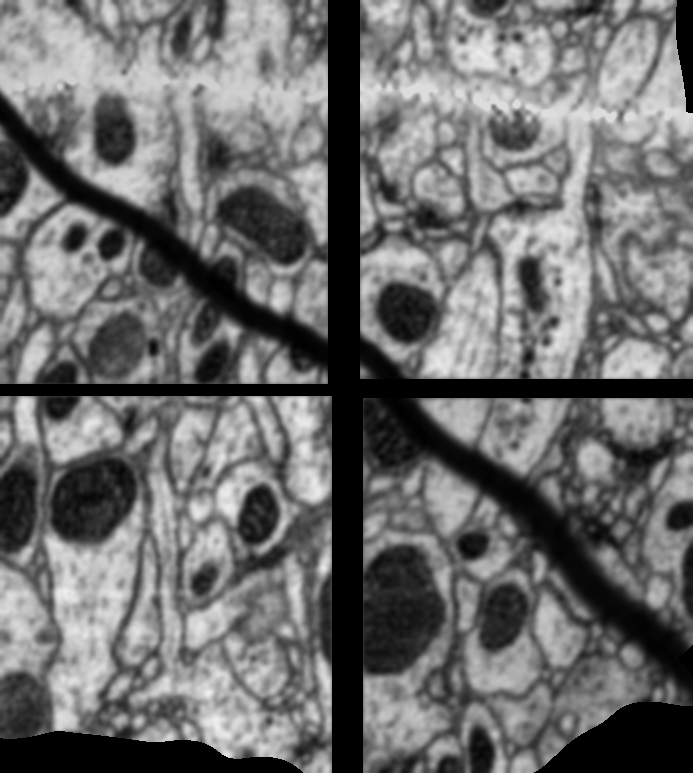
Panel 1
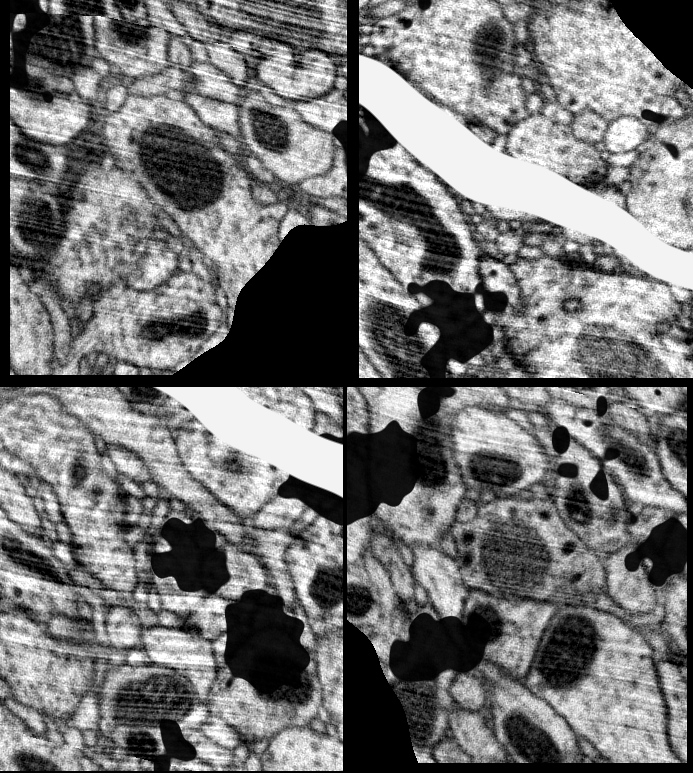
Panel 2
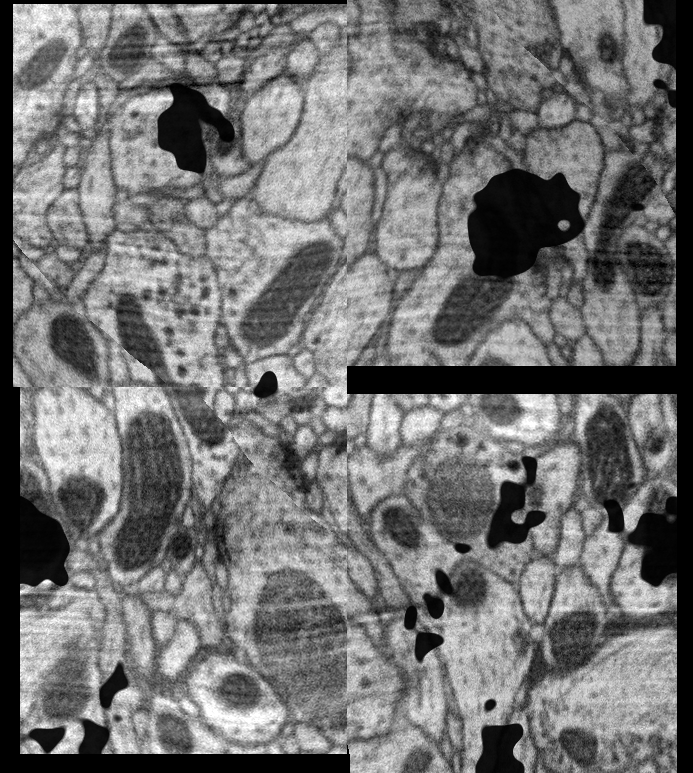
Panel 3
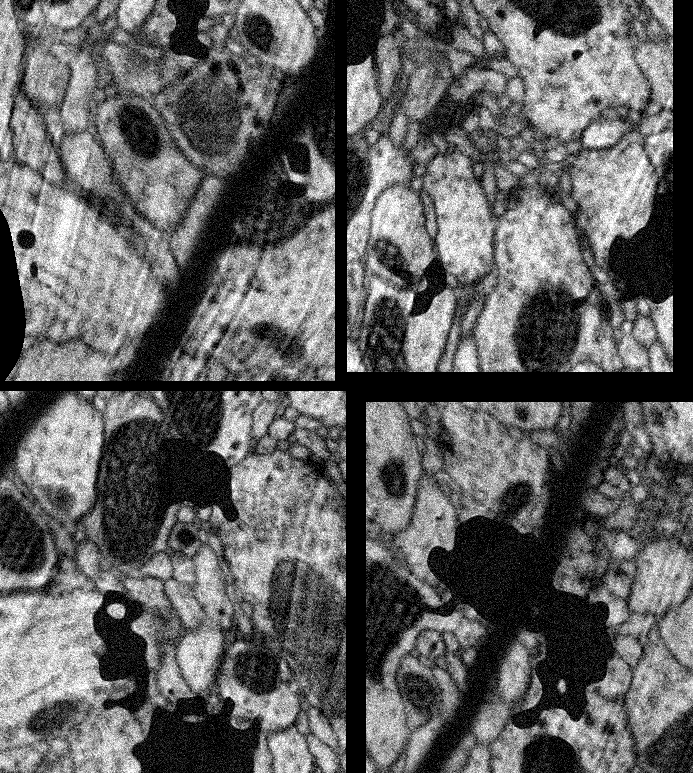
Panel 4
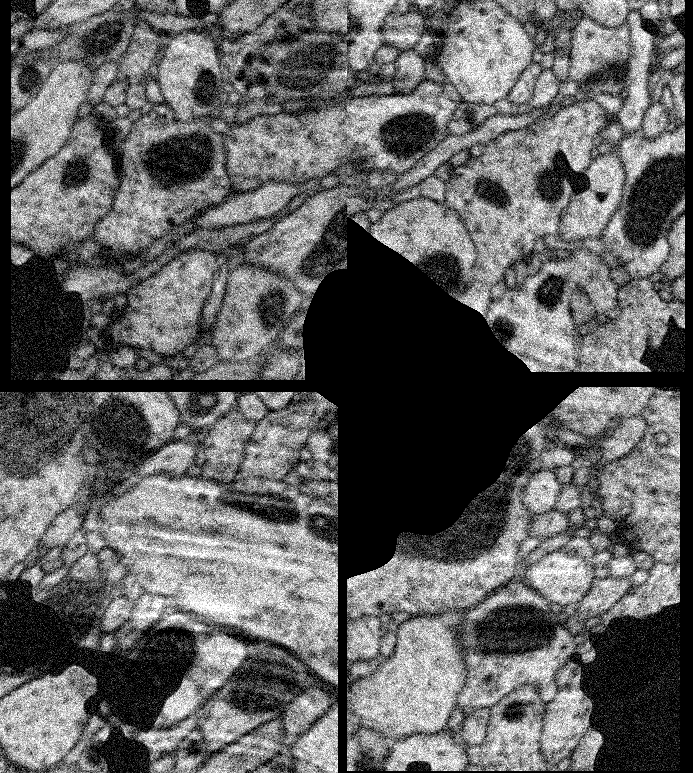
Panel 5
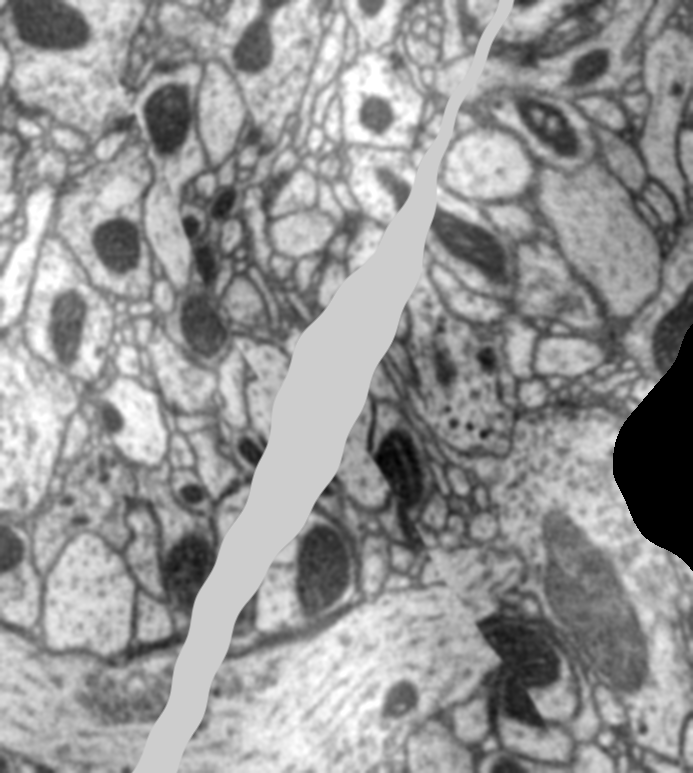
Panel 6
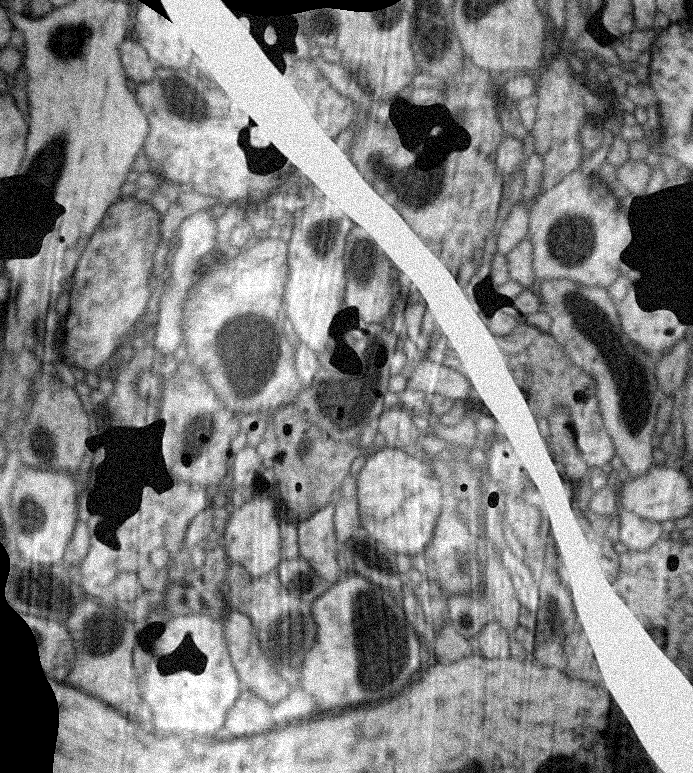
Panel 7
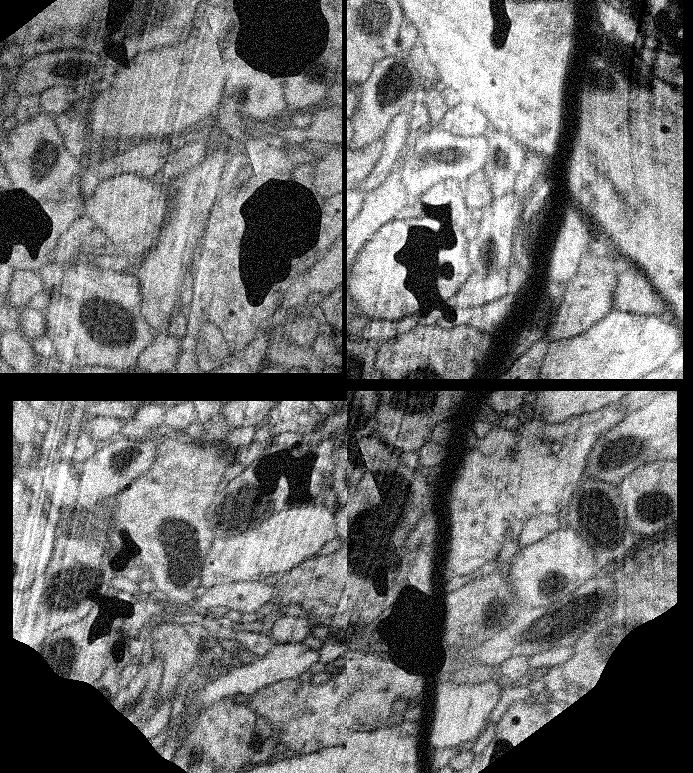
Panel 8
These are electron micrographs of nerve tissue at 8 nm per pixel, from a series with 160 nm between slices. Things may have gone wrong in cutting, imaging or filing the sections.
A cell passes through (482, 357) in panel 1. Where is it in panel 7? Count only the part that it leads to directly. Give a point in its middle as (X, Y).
(453, 564)

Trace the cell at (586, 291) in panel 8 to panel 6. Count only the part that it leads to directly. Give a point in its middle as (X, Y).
(142, 553)

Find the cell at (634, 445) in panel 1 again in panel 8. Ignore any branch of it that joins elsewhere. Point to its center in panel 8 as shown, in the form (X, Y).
(247, 79)

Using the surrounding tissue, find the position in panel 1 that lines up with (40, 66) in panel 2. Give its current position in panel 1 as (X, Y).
(368, 435)

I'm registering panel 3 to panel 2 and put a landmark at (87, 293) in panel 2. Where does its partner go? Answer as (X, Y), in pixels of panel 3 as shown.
(567, 743)

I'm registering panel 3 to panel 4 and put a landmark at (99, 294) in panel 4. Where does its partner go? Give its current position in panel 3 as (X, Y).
(378, 700)

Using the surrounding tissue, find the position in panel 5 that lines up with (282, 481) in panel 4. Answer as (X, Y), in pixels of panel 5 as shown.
(661, 520)

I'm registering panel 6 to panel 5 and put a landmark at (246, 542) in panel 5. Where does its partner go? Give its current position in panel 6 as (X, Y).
(349, 694)

